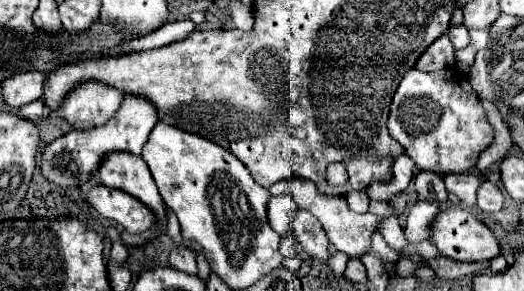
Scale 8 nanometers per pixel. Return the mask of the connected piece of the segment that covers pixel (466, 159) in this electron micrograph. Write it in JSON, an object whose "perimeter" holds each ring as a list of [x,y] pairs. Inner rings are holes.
{"perimeter":[[[411,68],[391,102],[389,134],[401,142],[419,170],[437,174],[469,172],[477,156],[493,142],[493,128],[485,108],[469,84],[463,70],[447,68],[439,72],[419,72]]]}

